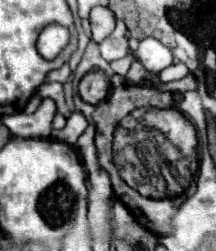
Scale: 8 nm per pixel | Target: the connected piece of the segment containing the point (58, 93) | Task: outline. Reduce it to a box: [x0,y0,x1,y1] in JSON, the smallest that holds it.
[36,83,70,117]

